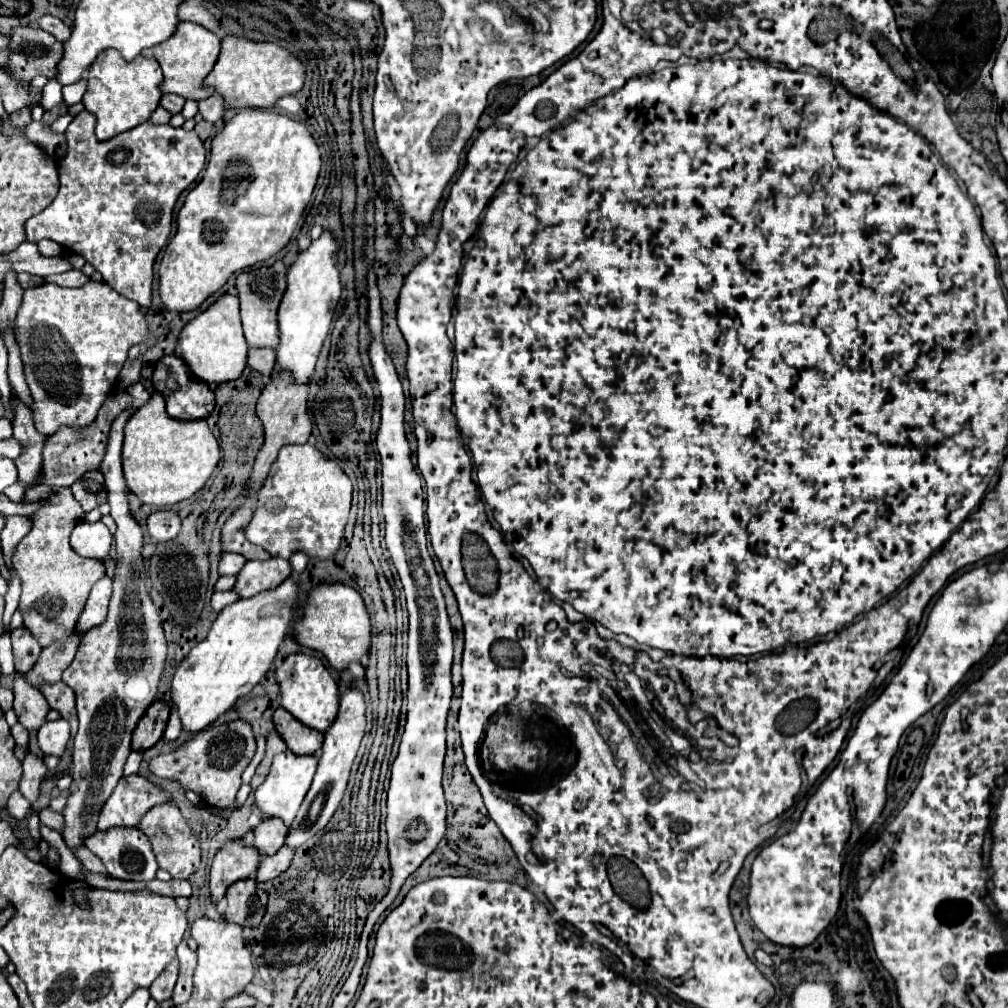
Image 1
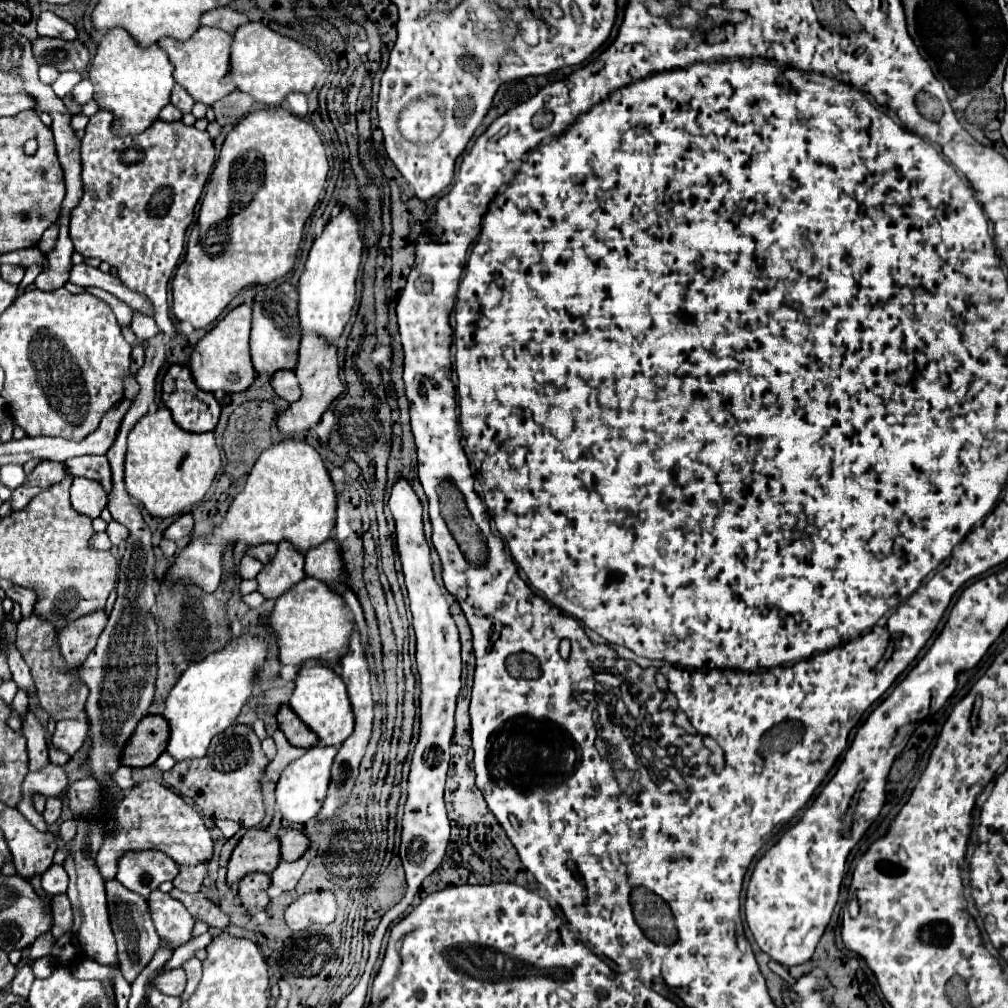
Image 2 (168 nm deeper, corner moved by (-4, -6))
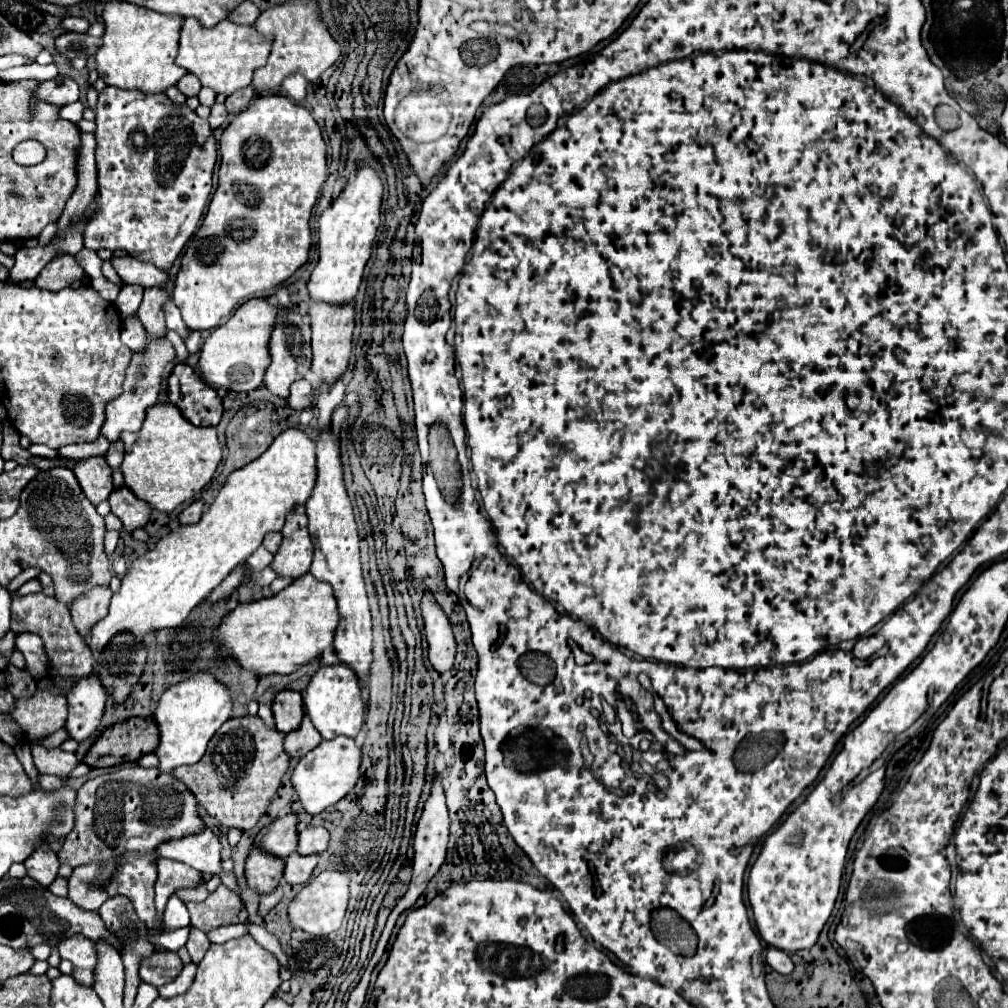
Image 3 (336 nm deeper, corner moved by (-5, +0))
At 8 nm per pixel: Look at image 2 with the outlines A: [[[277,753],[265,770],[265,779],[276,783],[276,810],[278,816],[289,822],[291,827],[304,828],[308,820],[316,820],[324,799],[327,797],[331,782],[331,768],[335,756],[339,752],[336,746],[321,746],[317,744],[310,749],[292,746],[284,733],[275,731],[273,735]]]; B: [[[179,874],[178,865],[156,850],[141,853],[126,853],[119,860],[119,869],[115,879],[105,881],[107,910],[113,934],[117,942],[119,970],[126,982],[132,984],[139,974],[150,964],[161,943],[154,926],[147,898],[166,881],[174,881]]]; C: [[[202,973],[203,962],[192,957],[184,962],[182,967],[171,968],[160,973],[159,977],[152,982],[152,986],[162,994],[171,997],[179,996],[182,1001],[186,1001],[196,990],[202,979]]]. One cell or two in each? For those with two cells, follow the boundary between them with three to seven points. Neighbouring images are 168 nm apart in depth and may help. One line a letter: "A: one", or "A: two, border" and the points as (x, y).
A: two, border (307, 751), (294, 759), (283, 770), (276, 783)
B: two, border (115, 879), (131, 890), (146, 899)
C: two, border (180, 967), (184, 970), (186, 976), (186, 983), (180, 996)

